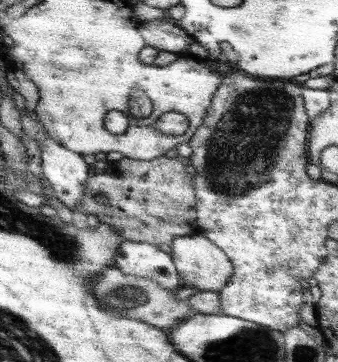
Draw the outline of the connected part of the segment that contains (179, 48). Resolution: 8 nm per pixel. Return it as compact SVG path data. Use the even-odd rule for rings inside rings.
M168 19L143 22L139 32L144 39L145 46L156 50L183 55L183 51L194 42L177 23Z

